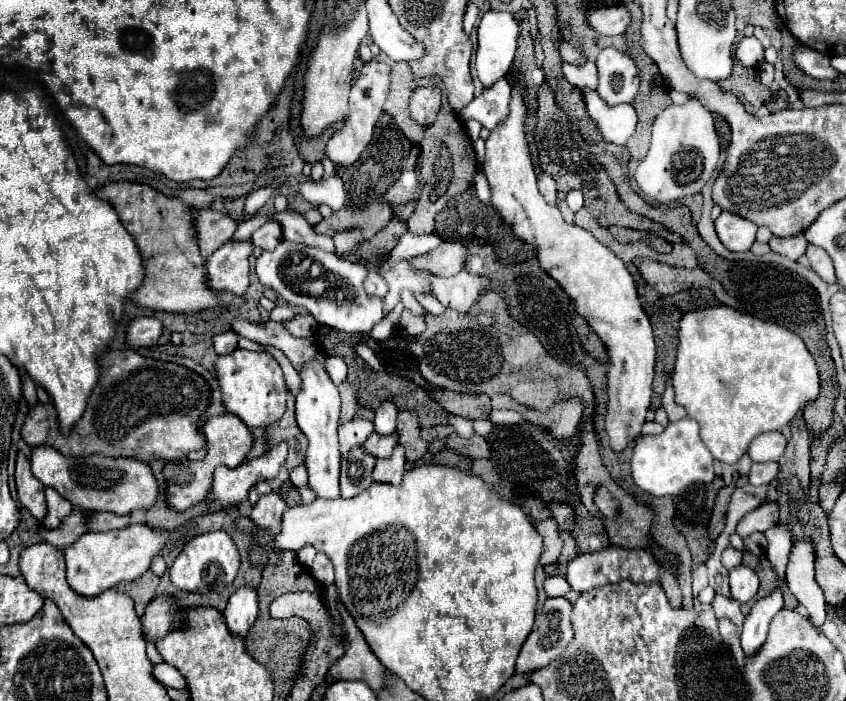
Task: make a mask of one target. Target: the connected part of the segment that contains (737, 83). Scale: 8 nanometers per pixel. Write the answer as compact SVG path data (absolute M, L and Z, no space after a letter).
M735 63L731 77L725 79L725 81L719 81L719 85L725 91L735 93L743 101L743 105L747 107L747 111L755 113L771 97L769 89L765 89L761 85L761 81L759 81L757 75L759 75L757 69L753 69L753 67L747 69L741 63Z

